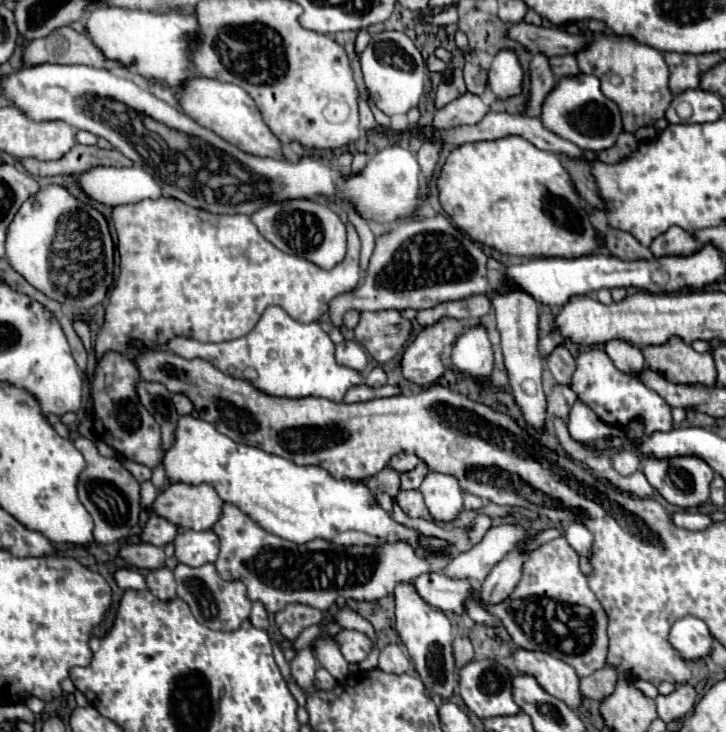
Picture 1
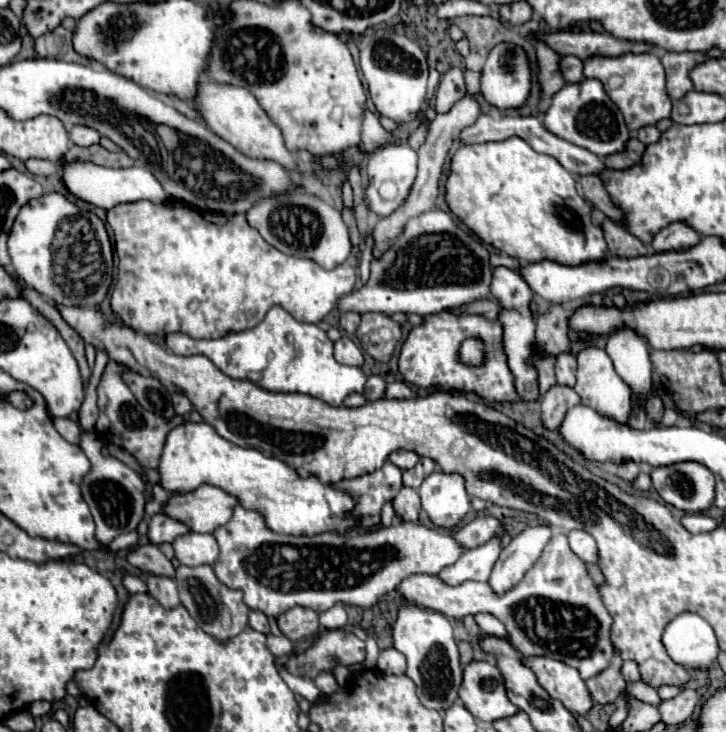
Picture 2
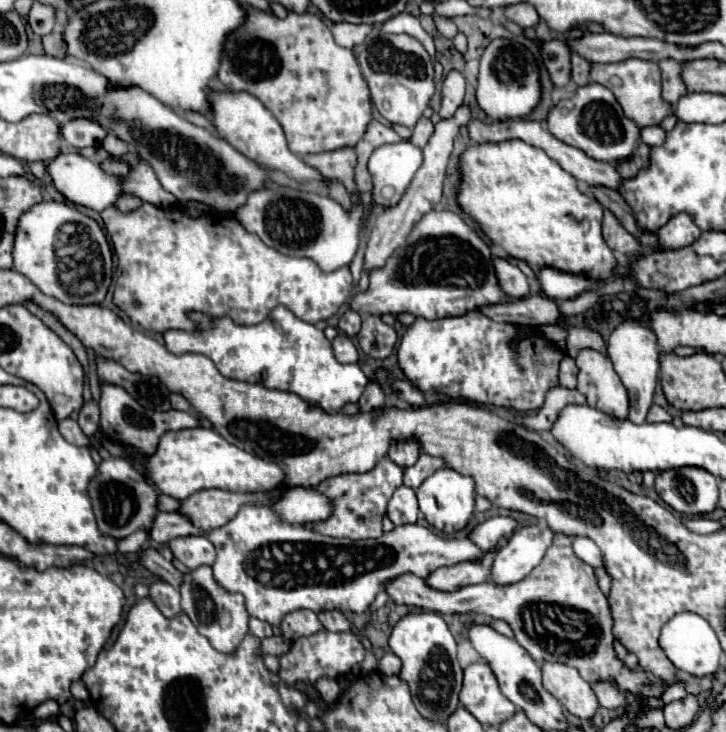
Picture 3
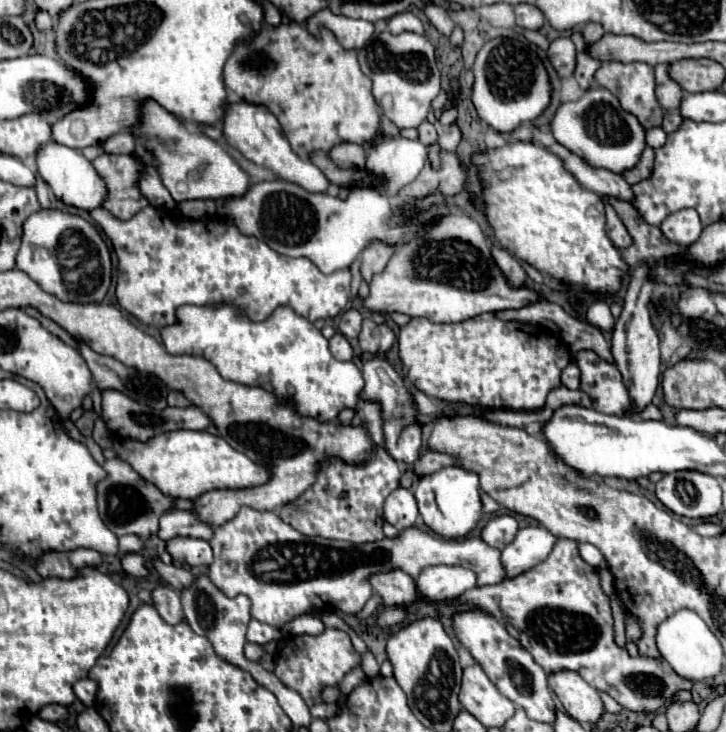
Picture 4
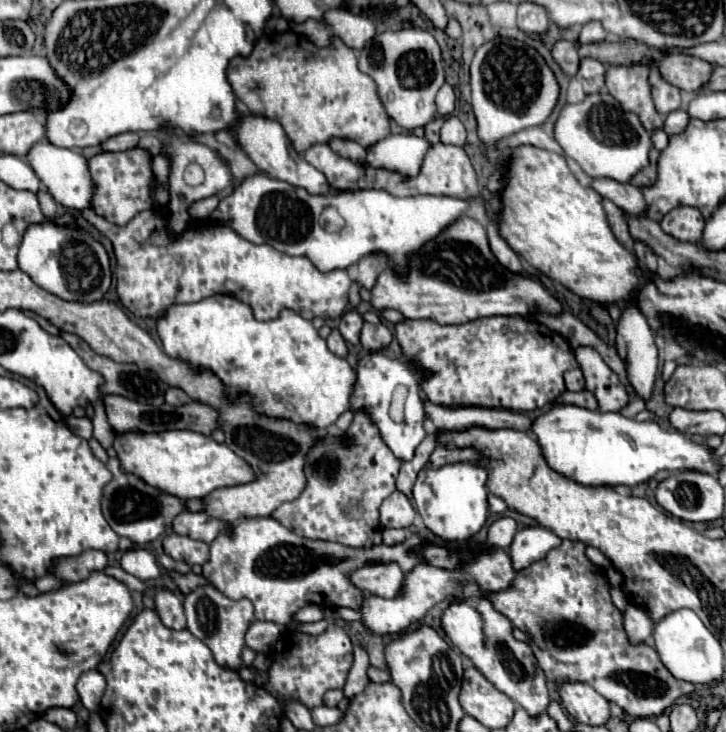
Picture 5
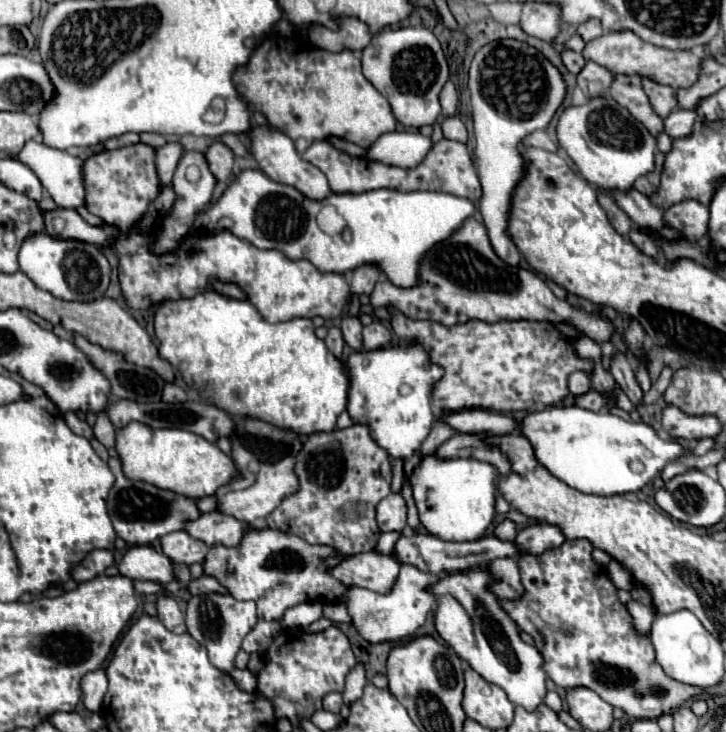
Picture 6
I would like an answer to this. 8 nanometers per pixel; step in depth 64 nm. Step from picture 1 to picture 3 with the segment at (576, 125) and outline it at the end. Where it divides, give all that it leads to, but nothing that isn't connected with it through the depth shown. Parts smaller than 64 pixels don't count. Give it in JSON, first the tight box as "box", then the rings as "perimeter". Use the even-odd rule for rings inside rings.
{"box":[546,82,640,164],"perimeter":[[[596,82],[578,86],[570,98],[560,100],[548,112],[546,126],[558,140],[582,148],[588,156],[594,156],[596,160],[604,160],[610,164],[628,160],[640,138],[640,128],[634,128],[634,122],[622,116],[622,108],[618,108],[618,102],[614,100],[610,88]]]}

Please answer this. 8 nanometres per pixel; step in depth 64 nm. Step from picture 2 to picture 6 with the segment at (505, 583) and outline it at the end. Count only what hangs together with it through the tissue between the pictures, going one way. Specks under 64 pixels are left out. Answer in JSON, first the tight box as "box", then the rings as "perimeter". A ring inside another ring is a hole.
{"box":[516,524,566,554],"perimeter":[[[532,524],[524,530],[518,532],[516,536],[516,546],[520,550],[520,554],[542,554],[548,548],[556,548],[558,544],[562,544],[566,538],[562,536],[562,532],[552,526],[552,524]]]}

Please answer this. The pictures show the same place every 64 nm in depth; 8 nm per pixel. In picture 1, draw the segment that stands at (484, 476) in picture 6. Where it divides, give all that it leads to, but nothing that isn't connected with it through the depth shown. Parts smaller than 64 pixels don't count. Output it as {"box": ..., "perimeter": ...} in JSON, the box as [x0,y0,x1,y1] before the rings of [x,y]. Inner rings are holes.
{"box":[420,472,462,522],"perimeter":[[[428,472],[420,484],[420,492],[424,494],[424,502],[434,520],[450,522],[462,510],[462,490],[454,476]]]}

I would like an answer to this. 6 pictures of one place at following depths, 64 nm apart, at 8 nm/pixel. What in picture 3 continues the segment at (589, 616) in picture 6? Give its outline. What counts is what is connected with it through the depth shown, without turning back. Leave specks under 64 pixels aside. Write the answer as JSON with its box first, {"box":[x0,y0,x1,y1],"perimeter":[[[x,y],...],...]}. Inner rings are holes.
{"box":[386,534,666,696],"perimeter":[[[556,534],[552,540],[552,546],[546,550],[542,562],[524,580],[520,580],[518,584],[510,584],[506,588],[498,588],[496,584],[482,582],[482,584],[464,586],[454,592],[442,592],[442,590],[428,586],[428,582],[424,578],[406,574],[406,576],[398,576],[398,580],[394,580],[394,584],[388,584],[386,592],[390,594],[390,600],[394,604],[416,606],[416,608],[424,608],[424,610],[432,610],[432,612],[442,612],[442,614],[474,612],[484,618],[504,620],[510,624],[516,642],[536,662],[554,660],[554,662],[568,664],[568,666],[576,668],[580,672],[580,676],[590,684],[594,684],[598,680],[616,680],[620,690],[624,690],[624,692],[632,690],[642,696],[660,696],[666,688],[666,684],[662,684],[662,680],[658,680],[658,676],[650,676],[650,672],[642,672],[642,670],[628,670],[616,658],[616,652],[612,648],[612,616],[610,616],[608,600],[602,594],[602,590],[598,588],[594,570],[586,562],[578,560],[578,556],[574,556],[574,552],[570,548],[570,536],[566,536],[566,534]]]}

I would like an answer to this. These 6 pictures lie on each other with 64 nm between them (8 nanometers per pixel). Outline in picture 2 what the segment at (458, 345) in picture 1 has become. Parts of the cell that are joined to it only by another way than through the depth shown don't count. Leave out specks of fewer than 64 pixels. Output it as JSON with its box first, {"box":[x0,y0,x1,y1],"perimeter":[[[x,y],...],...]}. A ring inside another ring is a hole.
{"box":[460,338,484,366],"perimeter":[[[466,338],[460,346],[460,362],[466,366],[484,364],[484,342],[480,338]]]}

